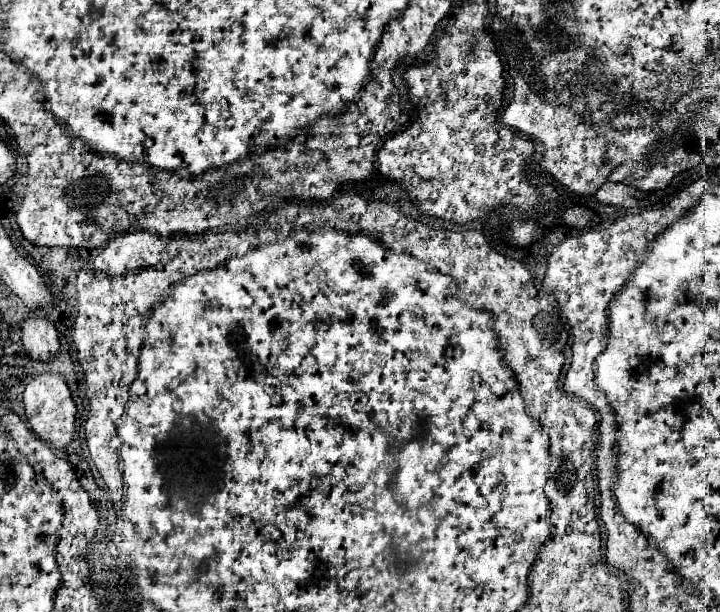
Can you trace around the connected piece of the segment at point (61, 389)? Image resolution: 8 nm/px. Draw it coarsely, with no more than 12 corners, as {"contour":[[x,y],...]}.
{"contour":[[60,374],[24,390],[32,430],[54,448],[74,438],[76,404]]}

